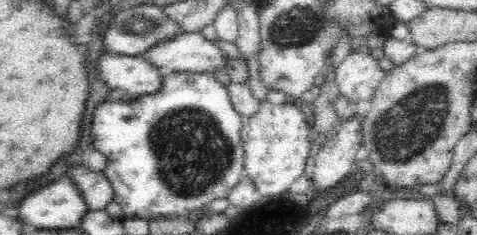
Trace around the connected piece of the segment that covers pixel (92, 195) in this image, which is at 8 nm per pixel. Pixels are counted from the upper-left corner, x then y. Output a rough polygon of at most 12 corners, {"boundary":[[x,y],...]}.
{"boundary":[[77,164],[65,175],[88,211],[104,210],[113,187],[103,173]]}

